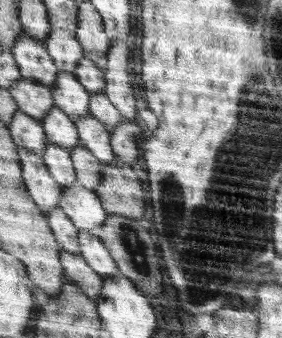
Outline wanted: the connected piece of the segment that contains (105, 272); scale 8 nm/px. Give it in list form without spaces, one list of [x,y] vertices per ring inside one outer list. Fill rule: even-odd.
[[[80,230],[79,241],[81,242],[81,252],[86,260],[105,279],[115,277],[122,272],[117,260],[100,237],[93,232]]]

